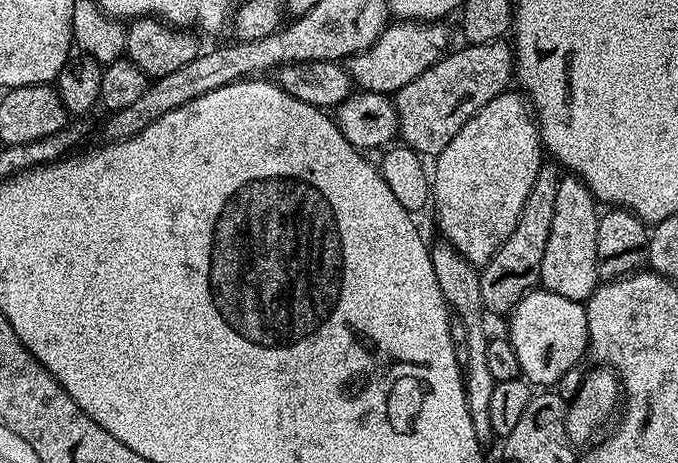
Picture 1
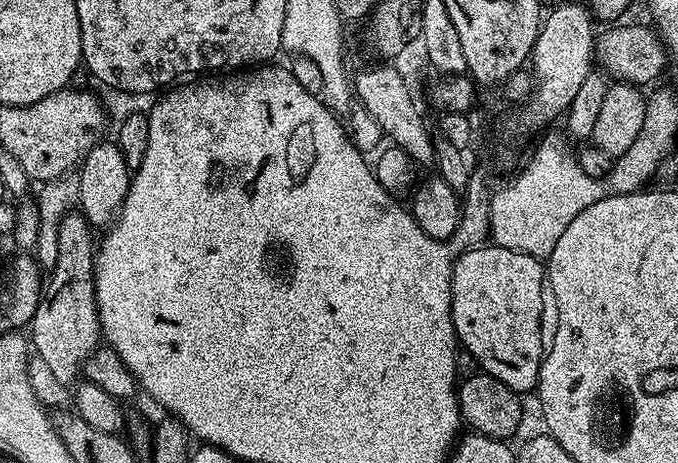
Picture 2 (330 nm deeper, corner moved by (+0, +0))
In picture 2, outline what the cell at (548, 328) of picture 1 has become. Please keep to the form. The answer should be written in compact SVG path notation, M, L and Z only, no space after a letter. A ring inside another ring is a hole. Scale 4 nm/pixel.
M481 246L479 248L469 248L459 253L460 257L455 257L450 268L450 299L452 301L452 321L456 331L456 339L462 345L463 351L474 354L474 358L480 364L481 369L489 376L498 378L510 386L510 390L527 394L535 389L540 383L540 363L544 361L546 351L546 336L540 333L540 319L544 316L544 296L546 300L546 268L541 261L536 260L530 254L522 254L514 250L506 250L495 246Z

